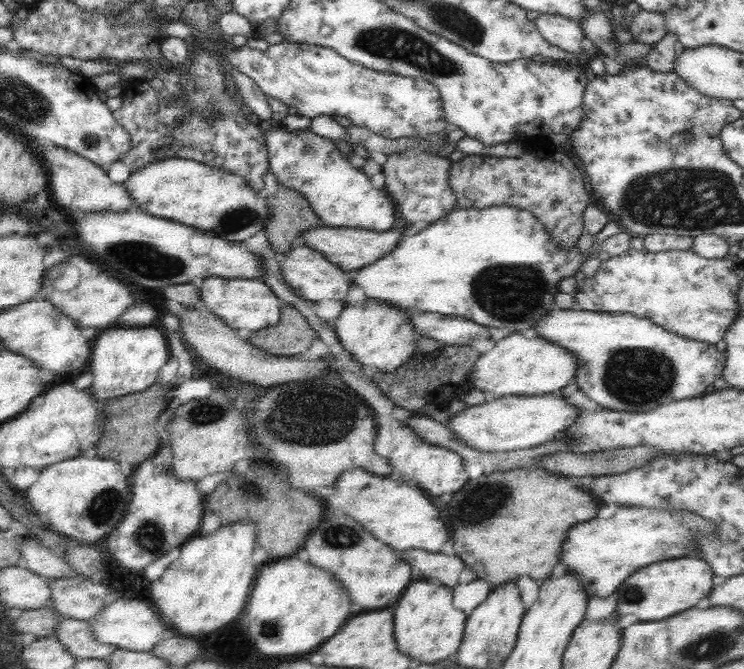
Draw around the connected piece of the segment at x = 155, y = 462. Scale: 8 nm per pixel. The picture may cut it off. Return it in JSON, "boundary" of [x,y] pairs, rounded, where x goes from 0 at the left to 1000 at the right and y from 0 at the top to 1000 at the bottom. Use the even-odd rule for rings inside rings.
{"boundary":[[[249,568],[233,583],[227,583],[227,595],[219,616],[206,628],[206,640],[211,652],[216,655],[214,673],[195,691],[179,700],[173,712],[173,735],[176,747],[168,762],[168,771],[163,780],[141,801],[141,825],[149,840],[157,837],[157,843],[168,852],[192,852],[198,843],[203,843],[208,834],[219,831],[219,825],[227,825],[233,819],[241,819],[251,807],[267,798],[270,777],[276,771],[273,747],[276,741],[265,732],[265,723],[257,717],[238,717],[230,703],[230,670],[224,661],[224,634],[233,625],[233,616],[238,607],[254,601],[254,598],[273,598],[286,586],[281,568]]]}

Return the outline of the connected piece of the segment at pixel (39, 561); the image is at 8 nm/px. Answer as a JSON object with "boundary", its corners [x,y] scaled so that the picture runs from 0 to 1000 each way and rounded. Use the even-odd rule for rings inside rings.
{"boundary":[[[36,810],[26,813],[26,828],[34,840],[34,852],[58,864],[58,867],[79,867],[79,864],[101,864],[93,843],[85,837],[85,831],[66,828],[55,813],[39,816]]]}

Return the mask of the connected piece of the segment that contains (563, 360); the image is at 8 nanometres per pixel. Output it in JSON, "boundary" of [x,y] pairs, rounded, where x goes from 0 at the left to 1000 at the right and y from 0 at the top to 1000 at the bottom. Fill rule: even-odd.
{"boundary":[[[687,499],[681,505],[668,508],[660,523],[649,526],[636,541],[633,571],[638,583],[647,583],[649,589],[657,586],[665,595],[727,592],[727,589],[741,589],[743,583],[751,583],[767,574],[773,562],[773,550],[776,550],[776,538],[765,523],[738,514],[735,508],[727,508],[727,502],[706,505],[698,499]]]}

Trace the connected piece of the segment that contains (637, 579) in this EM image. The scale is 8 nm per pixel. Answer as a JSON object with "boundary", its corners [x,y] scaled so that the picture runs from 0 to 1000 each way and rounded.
{"boundary":[[[934,831],[923,834],[910,834],[910,837],[897,837],[897,840],[883,840],[872,843],[853,858],[843,861],[832,879],[829,879],[829,909],[827,918],[829,924],[837,921],[853,921],[856,927],[891,927],[899,924],[915,912],[934,909],[937,900],[953,891],[958,873],[956,873],[956,846]]]}

